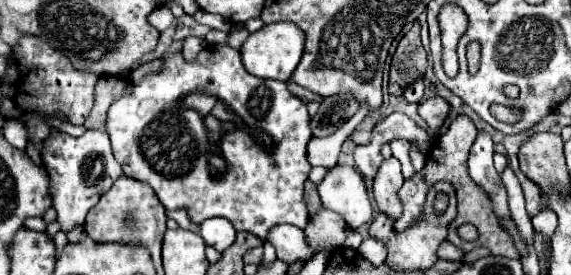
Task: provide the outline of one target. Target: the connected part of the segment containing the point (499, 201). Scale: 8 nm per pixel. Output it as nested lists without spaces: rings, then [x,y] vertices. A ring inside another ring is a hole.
[[[486,131],[478,133],[478,137],[472,145],[472,151],[470,151],[468,171],[470,171],[472,179],[492,197],[494,211],[496,211],[502,227],[506,227],[512,233],[520,255],[524,255],[526,247],[520,241],[520,237],[516,233],[516,227],[514,227],[514,221],[510,217],[510,209],[508,209],[508,203],[506,203],[506,189],[504,189],[504,185],[500,181],[500,175],[498,175],[498,171],[494,169],[494,163],[492,163],[492,155],[494,155],[492,145],[494,145],[492,137]]]

